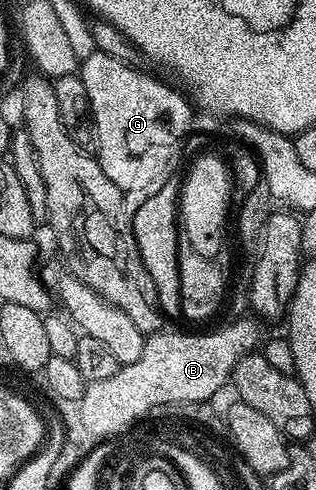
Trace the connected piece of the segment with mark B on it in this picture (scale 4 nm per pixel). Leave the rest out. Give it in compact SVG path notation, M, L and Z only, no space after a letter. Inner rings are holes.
M243 318L231 322L209 334L187 334L185 332L156 332L147 338L145 352L141 360L125 365L110 378L90 382L85 396L79 402L81 419L89 432L110 432L112 437L122 435L140 417L149 412L149 400L137 394L137 386L175 386L175 398L190 398L197 404L199 396L218 395L221 386L230 381L235 366L245 355L252 353L260 343L259 326L256 320ZM121 402L125 404L128 414L121 413Z

